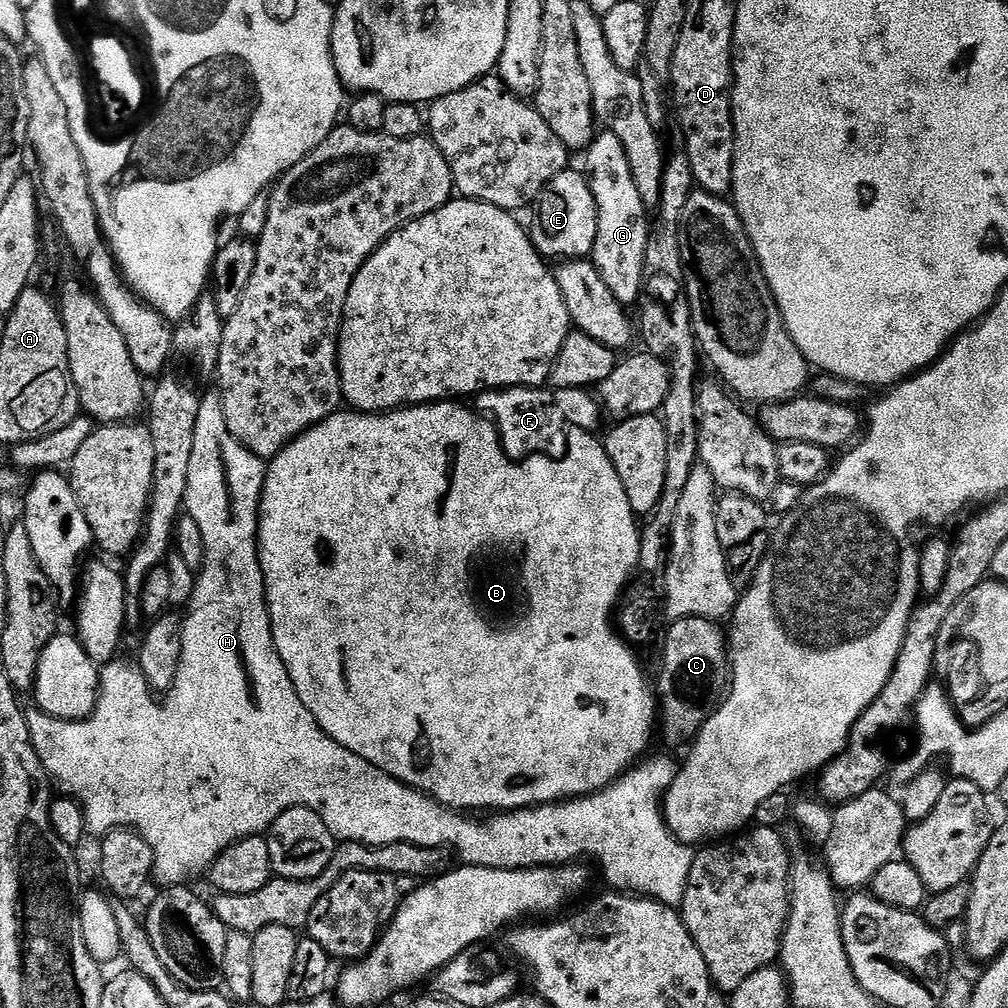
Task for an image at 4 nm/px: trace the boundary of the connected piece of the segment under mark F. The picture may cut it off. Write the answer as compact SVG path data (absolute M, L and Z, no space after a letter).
M512 387L488 389L476 397L475 409L491 418L500 436L505 454L517 462L530 456L543 455L551 460L564 460L568 453L568 427L555 397L542 388Z

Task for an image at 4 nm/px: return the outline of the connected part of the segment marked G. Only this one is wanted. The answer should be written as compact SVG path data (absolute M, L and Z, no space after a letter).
M601 131L588 145L586 155L588 185L594 194L598 214L598 234L594 238L590 259L598 274L602 274L602 282L606 282L610 294L614 294L620 304L632 306L641 299L644 291L644 263L650 235L650 212L644 207L642 194L638 194L634 187L634 178L630 178L630 162L626 162L622 142L618 142L612 132Z

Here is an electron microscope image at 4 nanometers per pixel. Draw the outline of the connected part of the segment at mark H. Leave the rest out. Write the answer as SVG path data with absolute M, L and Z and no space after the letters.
M205 395L202 400L202 406L198 410L198 426L194 426L194 454L190 454L190 478L186 482L186 498L184 499L184 508L186 509L186 514L190 518L194 518L194 522L198 522L198 530L202 530L202 542L206 546L206 554L204 555L204 567L199 569L198 575L196 577L196 585L194 586L194 594L188 600L186 605L186 611L188 611L188 617L185 615L182 620L182 627L184 633L182 634L182 658L180 659L180 665L178 666L178 674L174 678L174 686L170 691L166 693L163 697L164 700L159 704L157 697L152 691L152 687L146 682L146 678L140 672L139 667L135 663L132 664L123 664L120 661L120 658L116 658L109 663L105 663L103 667L99 669L99 692L97 694L96 704L93 707L91 715L87 719L80 720L61 720L58 717L48 716L47 713L41 710L33 710L34 712L29 711L27 713L28 725L30 726L30 738L34 742L34 750L38 750L38 758L42 758L42 766L48 772L48 779L53 785L56 784L61 788L63 795L65 797L71 798L84 809L84 826L89 833L92 832L96 835L96 838L103 837L105 834L112 832L115 828L130 828L132 831L137 832L142 838L146 838L146 843L149 844L150 850L154 850L154 876L157 881L161 880L161 885L164 886L180 886L185 882L188 882L188 879L191 876L196 876L199 874L207 873L208 869L212 867L212 864L215 862L217 857L222 855L231 844L237 844L240 840L245 840L251 836L259 836L261 834L267 833L268 829L271 828L272 823L281 816L286 810L291 808L309 808L311 812L316 812L318 818L322 818L322 822L326 822L326 826L332 831L333 837L337 841L347 842L353 840L359 844L397 844L398 842L406 842L407 844L417 844L418 846L426 846L427 848L442 848L445 850L451 850L457 852L461 856L463 863L468 866L475 866L477 868L497 868L498 870L522 870L523 868L554 868L561 864L576 864L577 862L584 862L584 859L587 856L592 856L592 860L597 864L598 867L604 871L604 876L609 880L611 887L615 891L621 894L635 894L637 896L643 896L649 900L656 900L659 904L667 904L669 906L679 906L684 897L684 887L686 886L686 878L688 877L688 871L692 865L692 857L694 855L693 849L687 844L683 844L680 841L680 838L672 833L668 828L668 824L664 821L664 809L662 807L664 803L664 797L668 795L668 788L674 782L678 771L677 761L672 761L668 756L652 756L649 755L647 758L641 759L639 763L635 766L629 767L618 779L613 780L612 783L607 784L605 788L600 789L599 792L589 792L587 796L573 796L566 800L557 800L555 804L537 804L534 808L516 808L513 812L502 812L499 814L492 814L489 820L480 820L476 818L469 818L467 815L461 814L453 809L446 808L442 804L437 804L431 796L424 795L423 792L418 792L414 788L407 787L400 783L399 780L395 780L392 776L387 776L382 770L378 770L370 762L366 762L362 758L358 758L358 754L354 754L350 750L346 750L338 742L334 742L334 738L330 738L323 730L318 726L318 722L314 718L314 714L310 714L310 710L306 710L306 706L302 706L302 698L298 698L298 690L294 690L294 682L290 682L290 674L286 674L286 666L282 666L282 658L278 658L278 650L274 646L274 634L272 633L272 627L270 626L270 614L268 613L268 607L266 606L266 598L264 597L264 579L262 578L262 570L260 569L260 553L256 546L256 528L260 524L260 495L264 489L264 474L266 471L266 464L261 457L256 456L250 450L246 450L237 442L234 438L234 434L230 434L230 430L226 426L226 414L224 413L224 401L219 395L216 396L207 396Z

